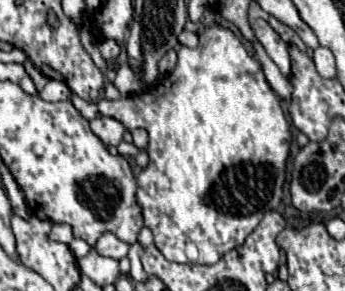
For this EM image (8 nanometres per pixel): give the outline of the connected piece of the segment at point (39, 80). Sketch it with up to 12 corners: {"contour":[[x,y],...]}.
{"contour":[[27,58],[23,64],[37,91],[49,81]]}

